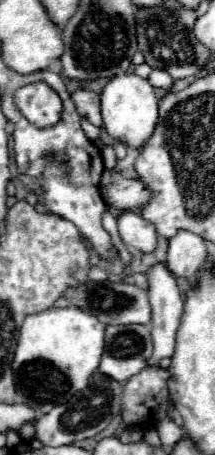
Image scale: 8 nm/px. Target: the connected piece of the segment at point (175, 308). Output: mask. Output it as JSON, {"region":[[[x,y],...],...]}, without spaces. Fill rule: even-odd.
{"region":[[[155,262],[145,276],[149,282],[149,302],[153,314],[151,334],[155,344],[149,364],[159,364],[161,358],[171,356],[175,350],[175,336],[183,316],[183,298],[175,276],[163,262]]]}

